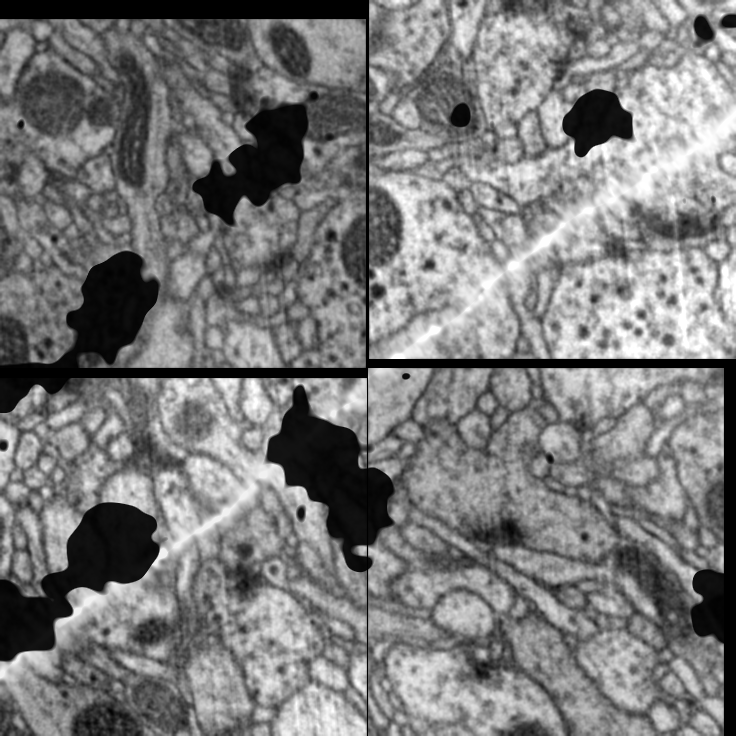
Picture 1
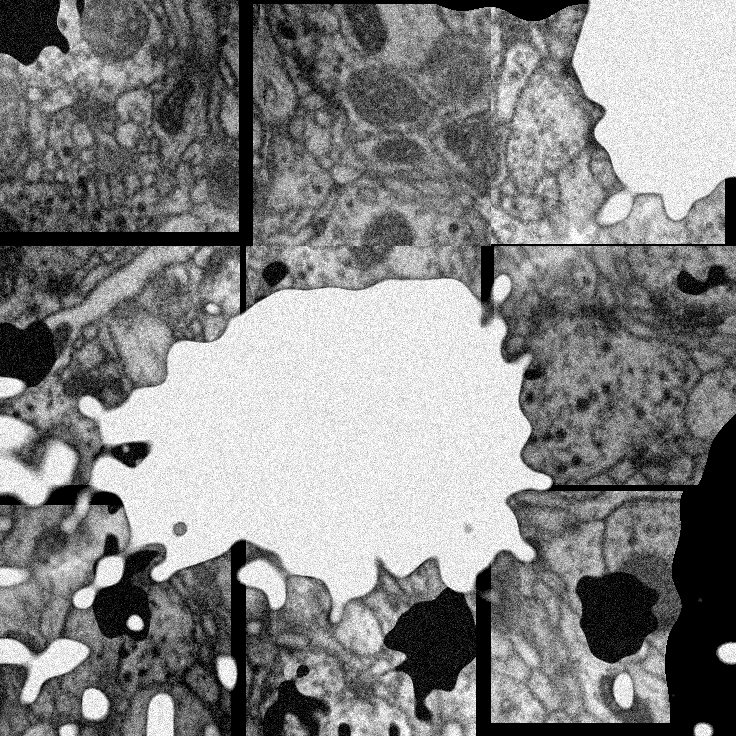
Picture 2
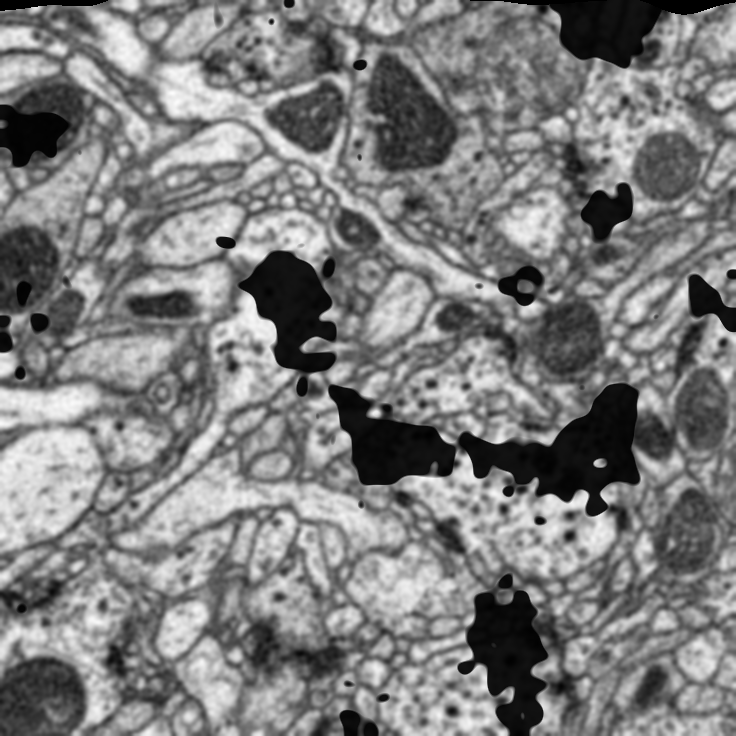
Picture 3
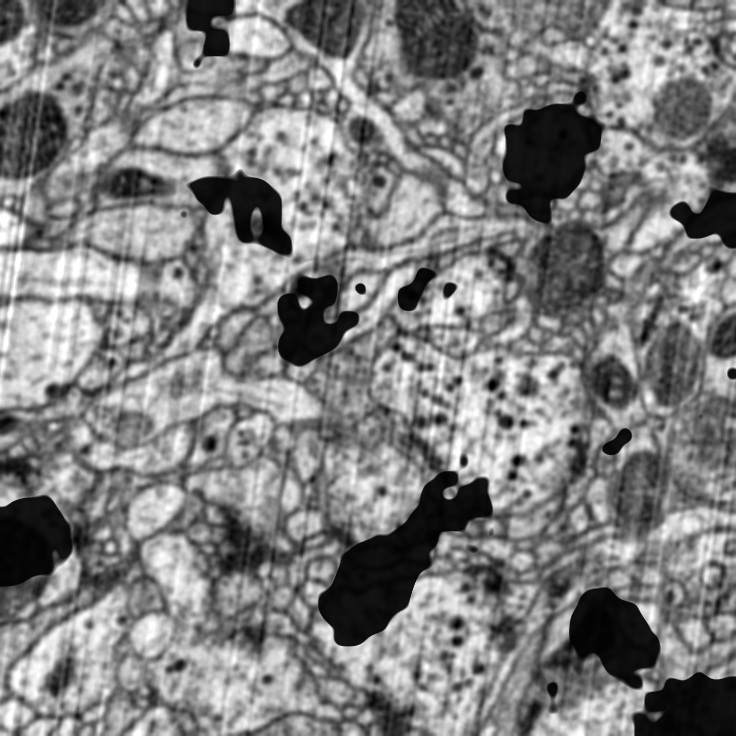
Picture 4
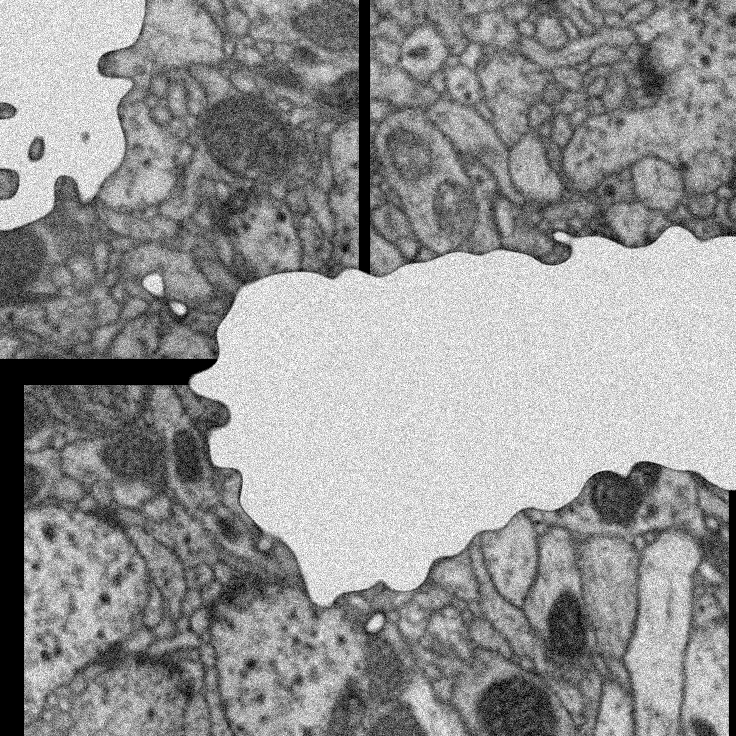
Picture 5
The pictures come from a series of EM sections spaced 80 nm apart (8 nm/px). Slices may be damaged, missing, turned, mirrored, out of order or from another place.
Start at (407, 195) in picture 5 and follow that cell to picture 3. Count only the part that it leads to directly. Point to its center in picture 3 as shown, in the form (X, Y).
(219, 490)

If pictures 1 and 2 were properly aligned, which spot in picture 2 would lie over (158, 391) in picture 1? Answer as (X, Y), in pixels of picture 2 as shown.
(127, 349)

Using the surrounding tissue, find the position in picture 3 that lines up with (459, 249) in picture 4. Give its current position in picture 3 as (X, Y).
(460, 331)

